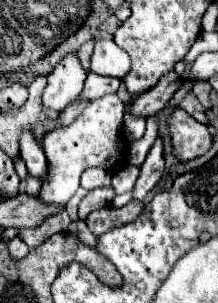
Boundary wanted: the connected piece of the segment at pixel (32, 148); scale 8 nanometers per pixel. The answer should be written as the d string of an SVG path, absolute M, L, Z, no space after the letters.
M25 130L21 134L21 156L27 164L27 170L29 174L33 176L43 176L47 172L47 160L45 160L45 154L41 150L41 146L37 144L37 140L33 138L33 132L31 130Z

